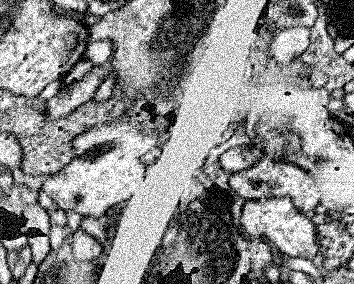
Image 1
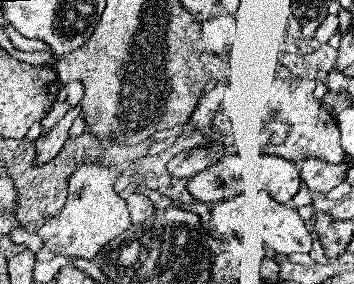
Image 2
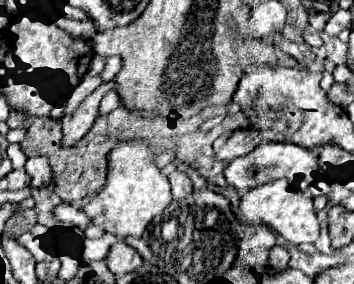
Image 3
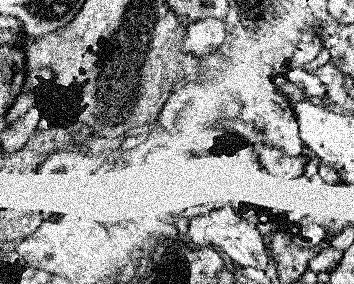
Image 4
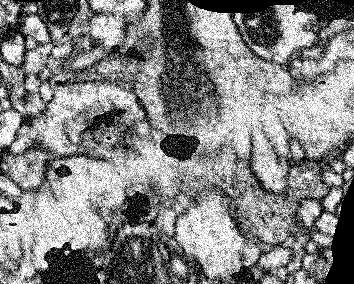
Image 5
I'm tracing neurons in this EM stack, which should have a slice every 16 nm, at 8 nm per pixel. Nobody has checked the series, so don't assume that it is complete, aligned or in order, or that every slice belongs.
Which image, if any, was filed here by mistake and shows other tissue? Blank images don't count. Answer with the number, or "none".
none

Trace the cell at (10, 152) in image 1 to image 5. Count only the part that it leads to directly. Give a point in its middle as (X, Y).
(308, 210)

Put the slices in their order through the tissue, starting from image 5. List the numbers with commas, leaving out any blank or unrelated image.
5, 3, 2, 4, 1

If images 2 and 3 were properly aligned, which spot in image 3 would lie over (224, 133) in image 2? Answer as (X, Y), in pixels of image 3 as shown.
(261, 118)

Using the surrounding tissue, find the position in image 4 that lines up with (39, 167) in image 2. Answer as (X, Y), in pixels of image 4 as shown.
(4, 159)

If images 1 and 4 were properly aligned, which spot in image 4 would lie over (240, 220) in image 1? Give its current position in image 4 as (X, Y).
(187, 235)

